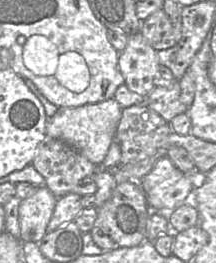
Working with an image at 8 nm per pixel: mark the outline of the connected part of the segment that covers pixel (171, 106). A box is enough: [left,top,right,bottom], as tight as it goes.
[145,80,188,123]

